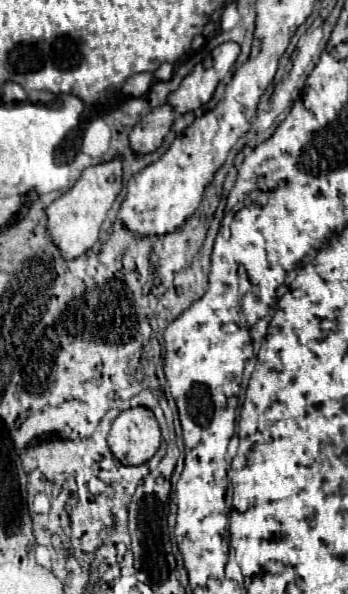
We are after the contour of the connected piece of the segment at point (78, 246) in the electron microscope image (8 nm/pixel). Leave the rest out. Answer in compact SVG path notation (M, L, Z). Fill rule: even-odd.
M112 159L108 163L84 169L76 185L46 209L48 237L52 239L52 243L56 243L56 247L60 247L64 259L76 259L96 243L98 229L106 219L120 189L122 189L122 163L120 159Z

